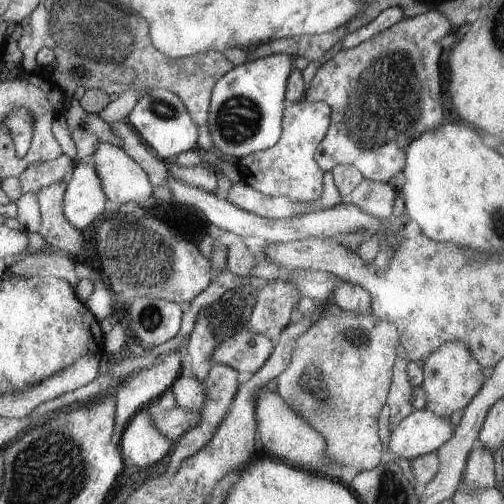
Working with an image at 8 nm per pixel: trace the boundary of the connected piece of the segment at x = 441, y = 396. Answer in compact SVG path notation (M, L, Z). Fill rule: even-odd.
M447 340L439 348L435 348L423 364L421 388L425 392L425 410L433 412L435 416L449 418L453 412L465 410L465 406L471 402L471 398L475 398L483 382L485 378L481 366L477 364L469 348L459 340Z

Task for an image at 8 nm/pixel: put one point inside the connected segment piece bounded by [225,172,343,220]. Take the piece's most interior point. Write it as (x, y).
(241, 195)

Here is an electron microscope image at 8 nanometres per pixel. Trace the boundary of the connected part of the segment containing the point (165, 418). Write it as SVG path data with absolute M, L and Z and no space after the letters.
M173 406L171 410L153 410L151 422L155 428L167 436L171 442L177 442L185 432L189 432L193 426L197 426L201 420L201 412L191 412L179 406Z

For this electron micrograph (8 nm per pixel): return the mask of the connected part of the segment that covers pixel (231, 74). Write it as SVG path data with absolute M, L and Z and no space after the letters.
M271 54L253 62L235 66L223 74L211 92L207 126L217 152L231 158L245 158L255 152L271 150L281 138L281 120L285 110L287 80L293 70L293 58L287 54Z

